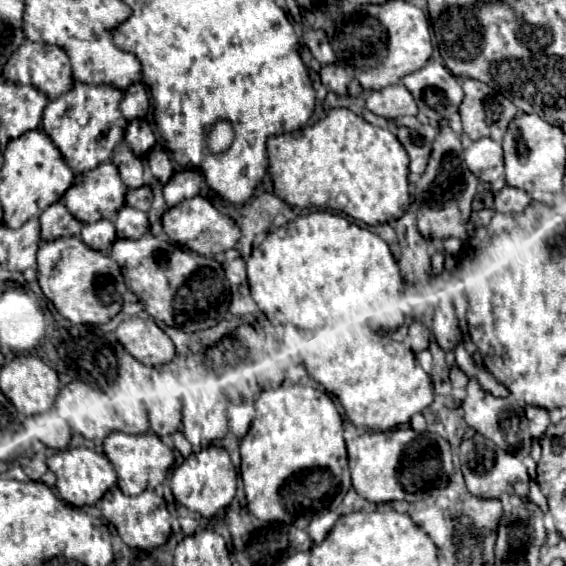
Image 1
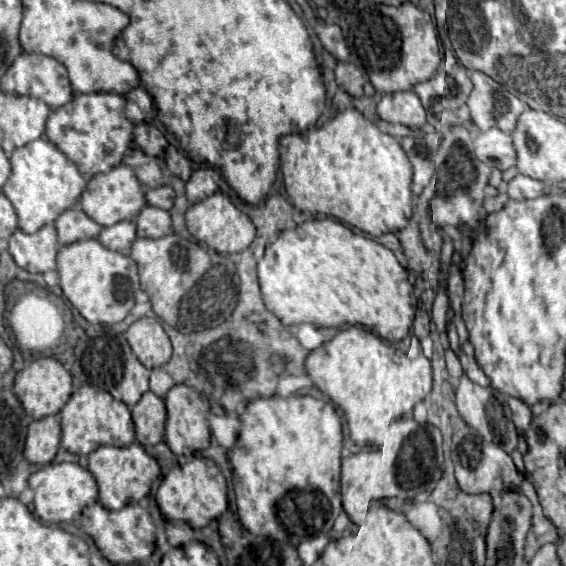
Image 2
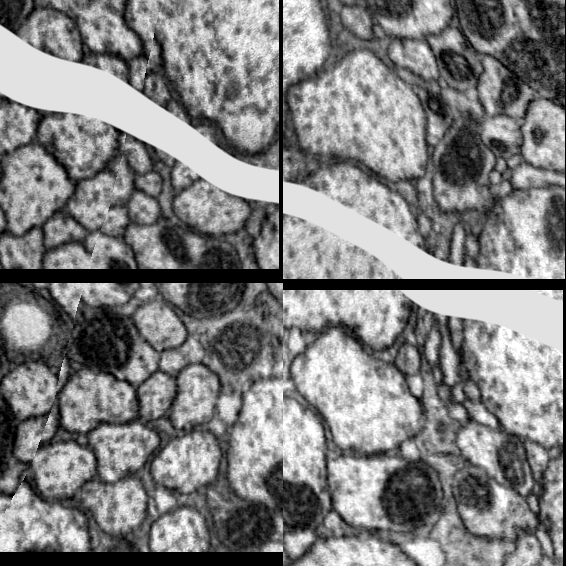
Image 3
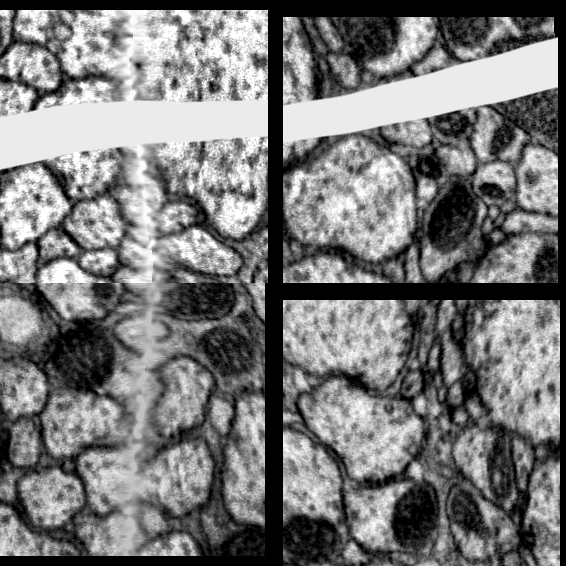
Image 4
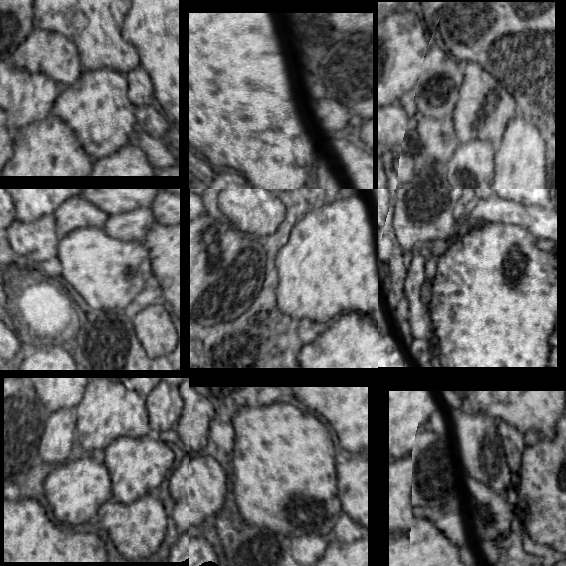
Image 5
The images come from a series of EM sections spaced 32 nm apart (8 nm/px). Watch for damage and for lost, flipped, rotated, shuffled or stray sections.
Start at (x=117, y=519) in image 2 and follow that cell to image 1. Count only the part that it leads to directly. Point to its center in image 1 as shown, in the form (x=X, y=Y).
(x=144, y=523)

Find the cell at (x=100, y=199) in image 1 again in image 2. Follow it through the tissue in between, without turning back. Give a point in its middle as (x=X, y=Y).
(x=112, y=199)

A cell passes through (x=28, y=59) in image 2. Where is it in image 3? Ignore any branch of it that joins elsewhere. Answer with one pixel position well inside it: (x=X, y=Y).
(x=47, y=30)

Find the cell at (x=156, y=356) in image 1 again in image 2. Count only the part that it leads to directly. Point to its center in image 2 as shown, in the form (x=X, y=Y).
(x=147, y=340)

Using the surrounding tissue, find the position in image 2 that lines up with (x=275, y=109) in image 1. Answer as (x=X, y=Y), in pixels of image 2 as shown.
(x=284, y=107)

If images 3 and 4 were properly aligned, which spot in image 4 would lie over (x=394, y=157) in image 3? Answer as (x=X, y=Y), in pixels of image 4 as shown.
(x=381, y=234)

